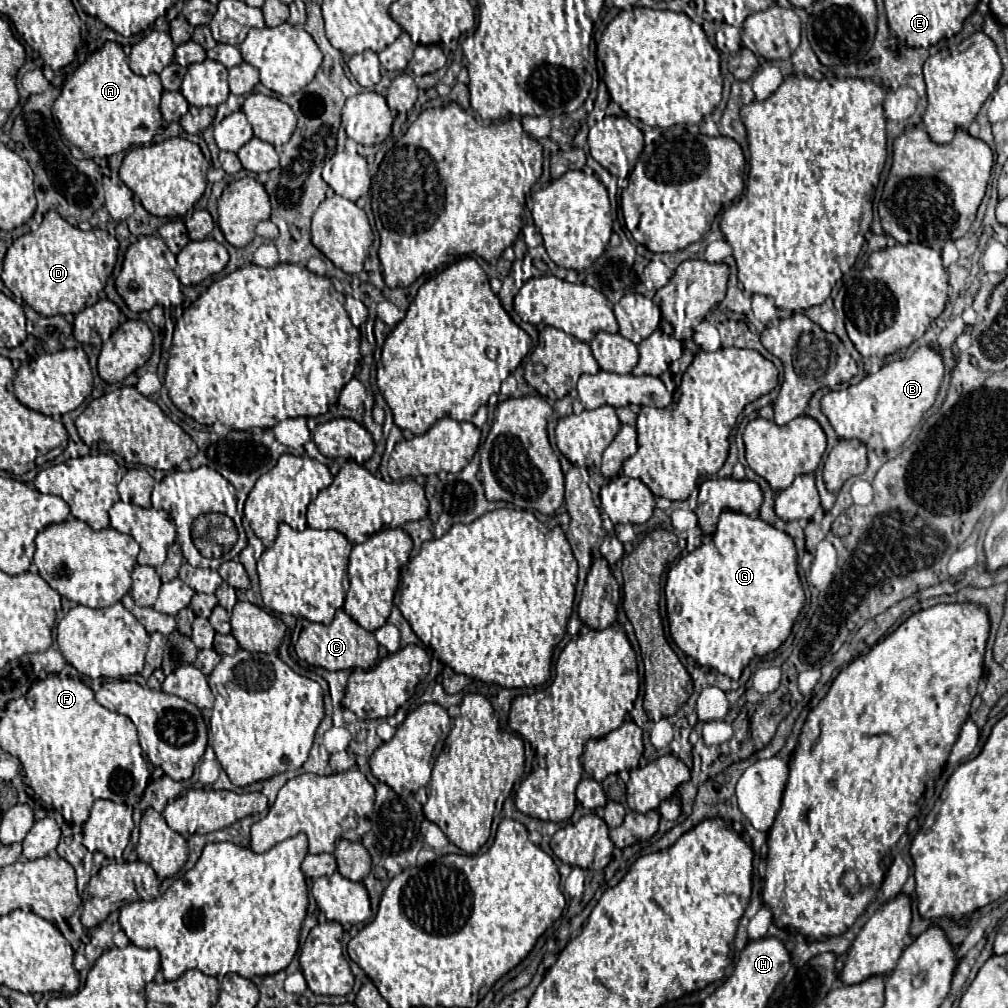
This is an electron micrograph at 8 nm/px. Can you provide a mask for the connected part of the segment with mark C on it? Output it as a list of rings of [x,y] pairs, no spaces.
[[[343,609],[335,613],[335,619],[329,625],[323,623],[311,623],[307,629],[301,631],[295,651],[299,659],[329,669],[329,671],[339,671],[339,669],[365,669],[369,671],[377,663],[377,649],[379,643],[375,641],[375,635],[367,629],[363,629],[359,623],[355,623]]]

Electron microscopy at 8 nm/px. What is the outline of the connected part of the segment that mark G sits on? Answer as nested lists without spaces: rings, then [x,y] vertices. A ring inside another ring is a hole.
[[[723,511],[711,541],[681,557],[667,573],[665,583],[669,633],[677,647],[699,665],[717,669],[739,679],[743,667],[753,659],[773,653],[791,633],[791,627],[805,603],[805,591],[797,575],[797,551],[793,539],[759,517],[737,511]]]

